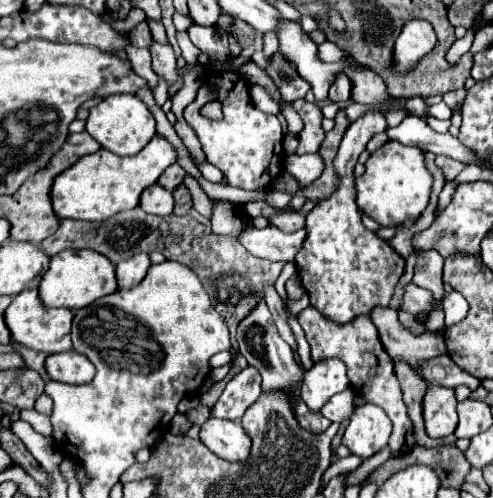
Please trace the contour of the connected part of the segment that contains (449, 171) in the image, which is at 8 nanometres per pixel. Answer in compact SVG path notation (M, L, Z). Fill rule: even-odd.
M436 155L436 165L440 167L440 171L444 173L446 179L454 179L464 169L464 163L454 161L450 157L444 157L444 155Z

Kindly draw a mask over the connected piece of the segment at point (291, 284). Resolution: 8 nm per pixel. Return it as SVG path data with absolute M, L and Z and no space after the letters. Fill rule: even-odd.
M294 275L294 277L290 277L286 281L286 295L288 295L290 301L298 301L304 293L306 293L306 289L304 289L304 285L302 285L298 275Z

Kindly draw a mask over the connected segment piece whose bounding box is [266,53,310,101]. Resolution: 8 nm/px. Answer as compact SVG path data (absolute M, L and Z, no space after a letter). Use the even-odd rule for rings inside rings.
M276 53L270 59L270 67L266 69L266 73L274 79L274 83L280 89L280 95L284 101L296 101L296 99L304 99L304 95L308 93L310 85L292 69L292 65L288 65L288 61L284 61L280 57L280 53Z

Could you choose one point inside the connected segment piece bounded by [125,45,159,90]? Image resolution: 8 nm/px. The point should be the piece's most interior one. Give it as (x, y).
(140, 58)

